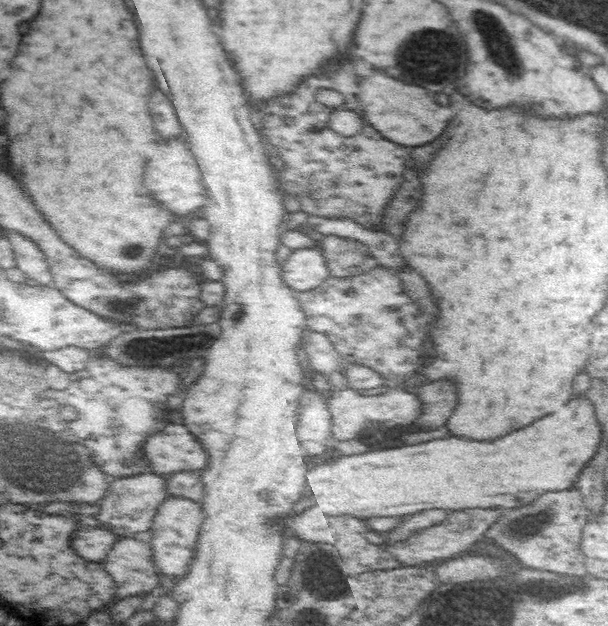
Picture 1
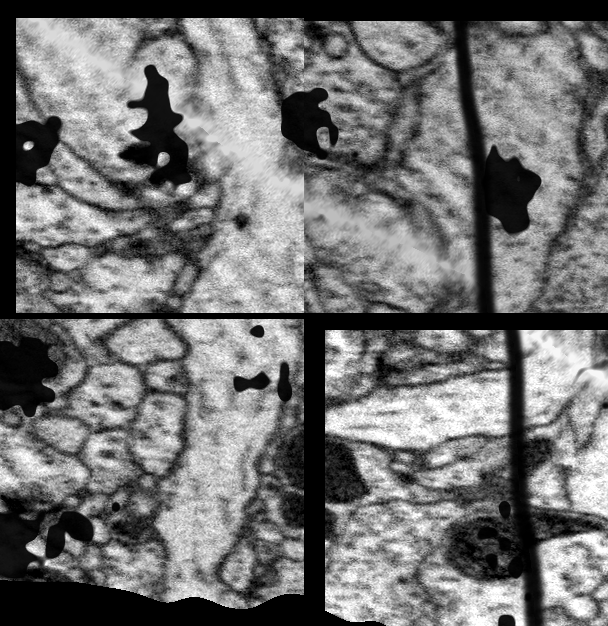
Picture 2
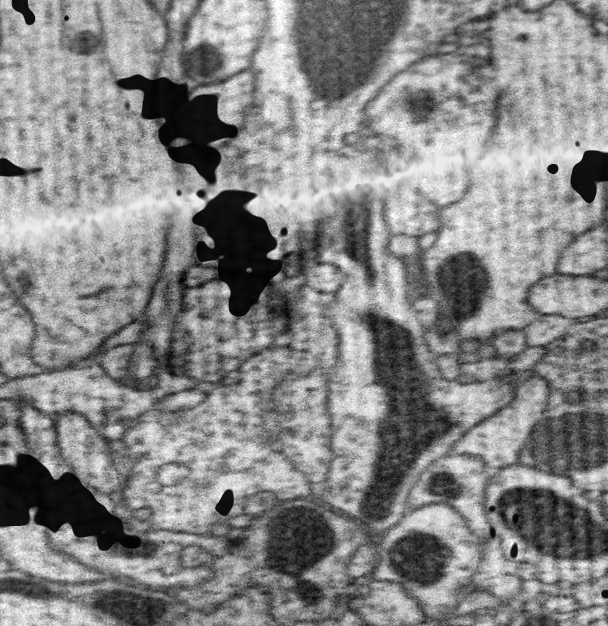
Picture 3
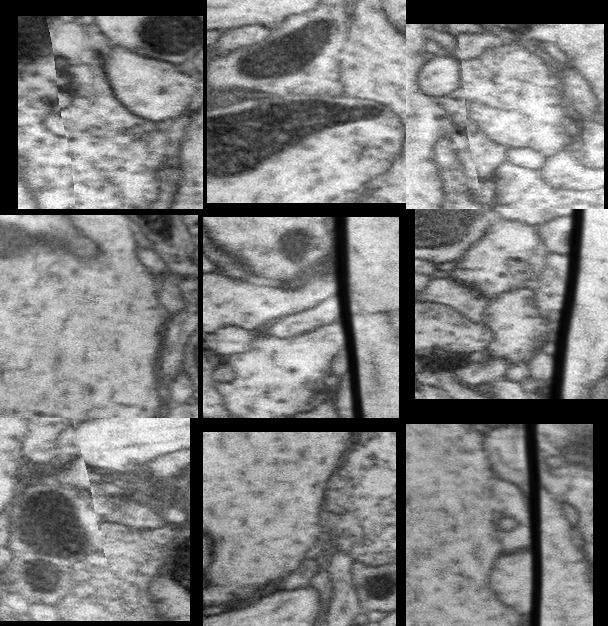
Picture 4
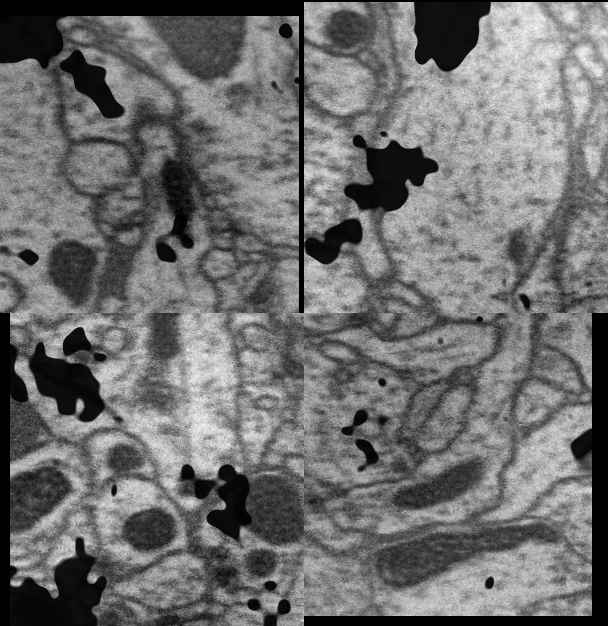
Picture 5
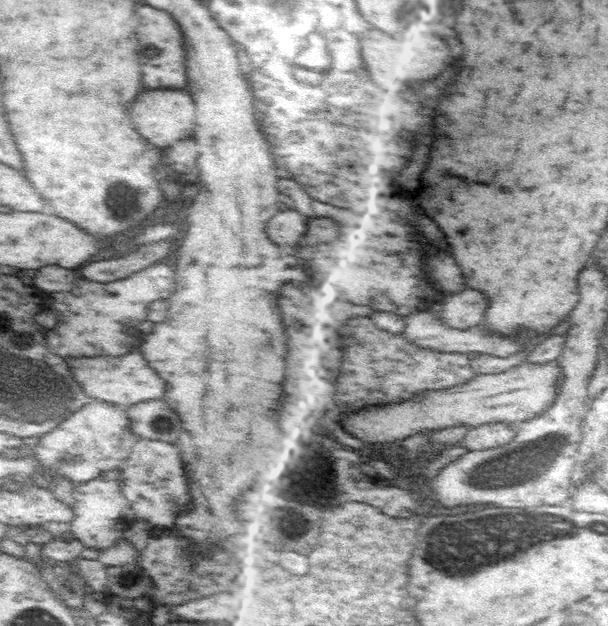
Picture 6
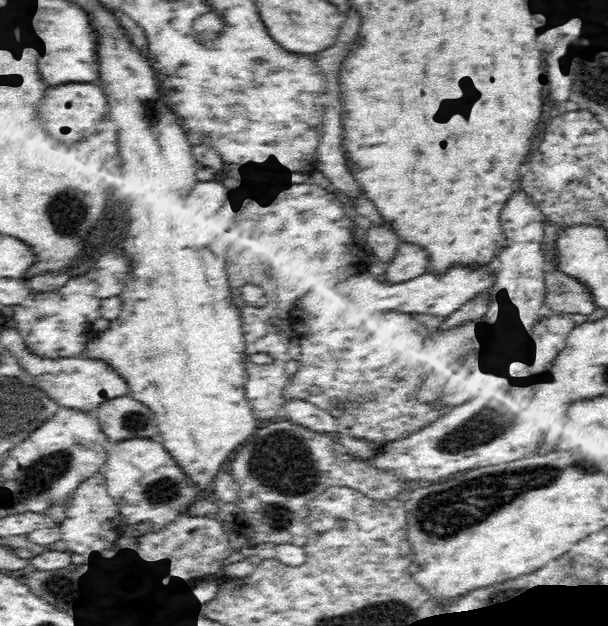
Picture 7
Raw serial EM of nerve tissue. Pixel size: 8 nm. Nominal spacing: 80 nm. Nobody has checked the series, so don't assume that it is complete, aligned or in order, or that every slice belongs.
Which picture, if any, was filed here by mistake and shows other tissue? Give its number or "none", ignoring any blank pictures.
none

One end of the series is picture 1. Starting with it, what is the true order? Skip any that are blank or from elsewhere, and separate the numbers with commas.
1, 2, 4, 6, 7, 5, 3

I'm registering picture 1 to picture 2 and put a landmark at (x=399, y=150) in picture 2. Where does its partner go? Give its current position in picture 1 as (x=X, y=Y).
(x=400, y=225)

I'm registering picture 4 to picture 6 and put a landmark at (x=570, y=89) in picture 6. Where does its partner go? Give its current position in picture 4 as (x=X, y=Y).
(x=92, y=314)

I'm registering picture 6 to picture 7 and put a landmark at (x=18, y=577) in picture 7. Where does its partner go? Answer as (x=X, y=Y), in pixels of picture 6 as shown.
(x=14, y=561)

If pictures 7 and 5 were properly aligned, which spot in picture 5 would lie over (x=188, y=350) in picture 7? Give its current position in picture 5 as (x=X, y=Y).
(x=193, y=389)

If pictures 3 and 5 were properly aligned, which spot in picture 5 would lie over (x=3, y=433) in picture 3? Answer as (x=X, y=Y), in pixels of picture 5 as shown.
(x=529, y=377)

